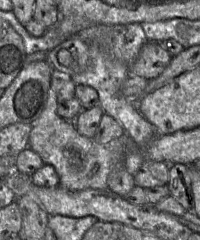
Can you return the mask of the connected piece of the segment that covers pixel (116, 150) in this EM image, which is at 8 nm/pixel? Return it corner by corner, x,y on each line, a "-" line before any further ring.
53,69
51,86
46,105
39,118
32,124
29,147
34,150
45,164
52,165
59,176
59,186
70,191
86,188
107,189
108,176
116,162
129,150
129,136
115,139
107,144
82,136
73,122
64,120
57,114
57,91
68,76

